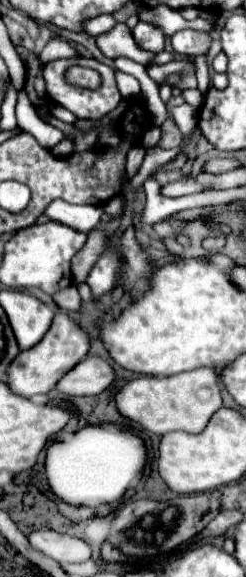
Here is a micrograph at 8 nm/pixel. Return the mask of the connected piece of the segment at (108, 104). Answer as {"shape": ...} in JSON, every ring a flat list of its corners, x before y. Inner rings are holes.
{"shape":[[79,57,79,59,57,59,57,61,49,61,45,63,43,67,43,79,45,79,45,93,47,93,47,99,51,103,57,103,65,109,69,109,71,113,75,113,79,119,101,119,105,117,107,113,111,113,119,101,121,101,121,93,117,89,117,83,115,83,115,71,95,59,85,59,85,57],[73,65,79,65,79,67,91,67,95,69,99,75,101,75,101,85,97,89,85,89,85,87,77,87,77,85,71,85,67,79,65,79,65,71]]}

